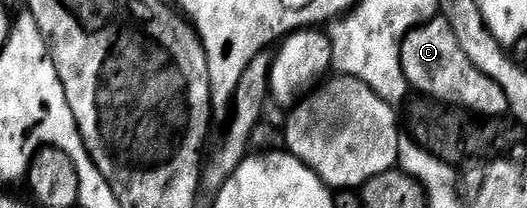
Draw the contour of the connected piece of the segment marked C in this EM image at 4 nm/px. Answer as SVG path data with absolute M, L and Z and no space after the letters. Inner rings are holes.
M443 17L423 23L408 32L400 46L400 64L409 88L421 91L429 100L446 103L454 107L485 117L504 117L509 114L509 103L498 82L476 69L458 45L450 25Z

